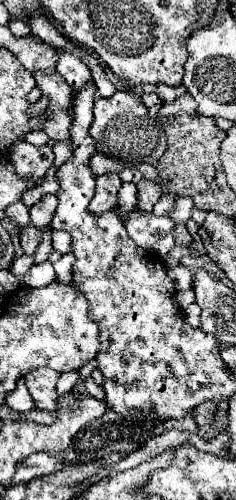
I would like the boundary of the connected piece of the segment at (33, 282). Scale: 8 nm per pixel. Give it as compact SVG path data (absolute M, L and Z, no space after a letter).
M45 261L41 264L33 265L23 276L22 283L28 288L38 288L46 286L56 280L56 275L52 264Z

